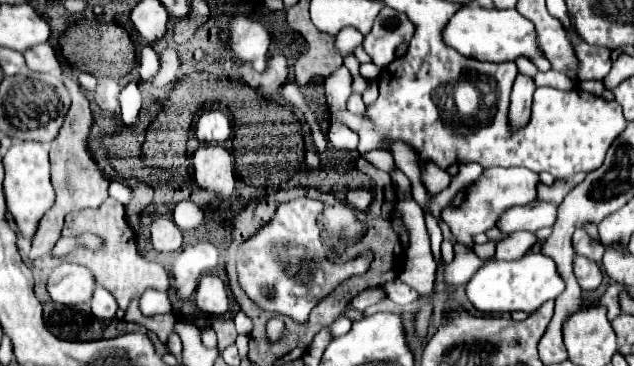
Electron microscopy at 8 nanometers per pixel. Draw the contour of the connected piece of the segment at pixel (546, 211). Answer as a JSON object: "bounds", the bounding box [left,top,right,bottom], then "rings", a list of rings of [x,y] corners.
{"bounds":[497,201,557,233],"rings":[[[533,201],[523,207],[507,209],[501,215],[497,227],[503,233],[537,231],[543,227],[553,227],[553,221],[557,221],[557,205],[545,201]]]}

